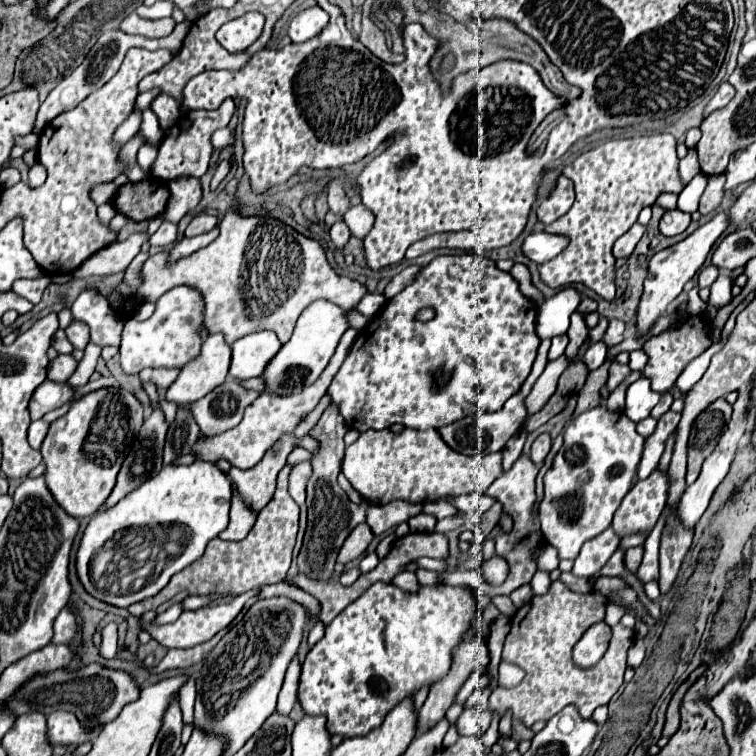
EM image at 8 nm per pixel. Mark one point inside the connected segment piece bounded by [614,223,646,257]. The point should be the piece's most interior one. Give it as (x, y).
(627, 243)

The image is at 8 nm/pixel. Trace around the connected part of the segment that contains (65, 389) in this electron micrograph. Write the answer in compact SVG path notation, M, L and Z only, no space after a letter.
M46 379L40 385L40 389L34 391L34 395L30 399L30 415L36 421L44 413L48 413L48 411L52 411L52 409L62 407L64 403L68 403L72 397L74 397L74 387L68 381L58 383L58 381Z

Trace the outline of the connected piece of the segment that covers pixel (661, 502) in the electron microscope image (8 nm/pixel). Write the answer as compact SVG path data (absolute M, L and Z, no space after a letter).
M656 467L650 477L636 481L616 511L612 521L614 533L620 539L634 533L650 533L666 507L670 483L668 471L662 471L660 467Z

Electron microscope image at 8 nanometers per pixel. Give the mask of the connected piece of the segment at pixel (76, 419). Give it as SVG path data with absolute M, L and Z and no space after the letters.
M102 387L92 393L86 393L80 399L72 401L66 415L50 423L48 435L42 443L46 481L48 481L48 489L52 489L52 495L66 509L68 515L82 519L94 515L102 507L102 503L106 501L106 497L110 495L116 483L116 475L122 465L122 441L132 441L136 427L142 427L142 423L144 423L144 409L136 399L136 395L124 387L118 387L118 391L110 391L108 387Z

